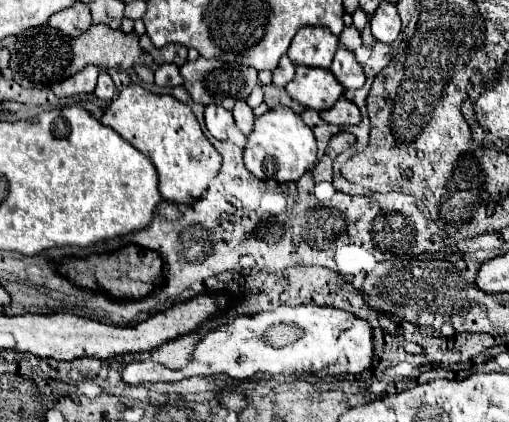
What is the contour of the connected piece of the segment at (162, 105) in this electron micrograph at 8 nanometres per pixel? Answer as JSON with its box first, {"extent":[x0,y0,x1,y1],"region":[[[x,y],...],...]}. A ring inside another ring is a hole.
{"extent":[100,84,222,204],"region":[[[130,84],[108,104],[108,108],[104,110],[104,116],[100,118],[100,122],[104,126],[110,126],[112,130],[116,130],[136,150],[140,150],[142,154],[146,154],[152,160],[152,164],[156,166],[156,172],[158,172],[160,194],[168,202],[184,202],[184,204],[188,204],[188,202],[200,198],[200,194],[208,188],[208,182],[220,170],[222,156],[210,144],[210,140],[204,136],[196,116],[190,110],[190,106],[178,102],[174,96],[156,96],[156,94],[148,92],[148,90],[144,90],[140,84]]]}

